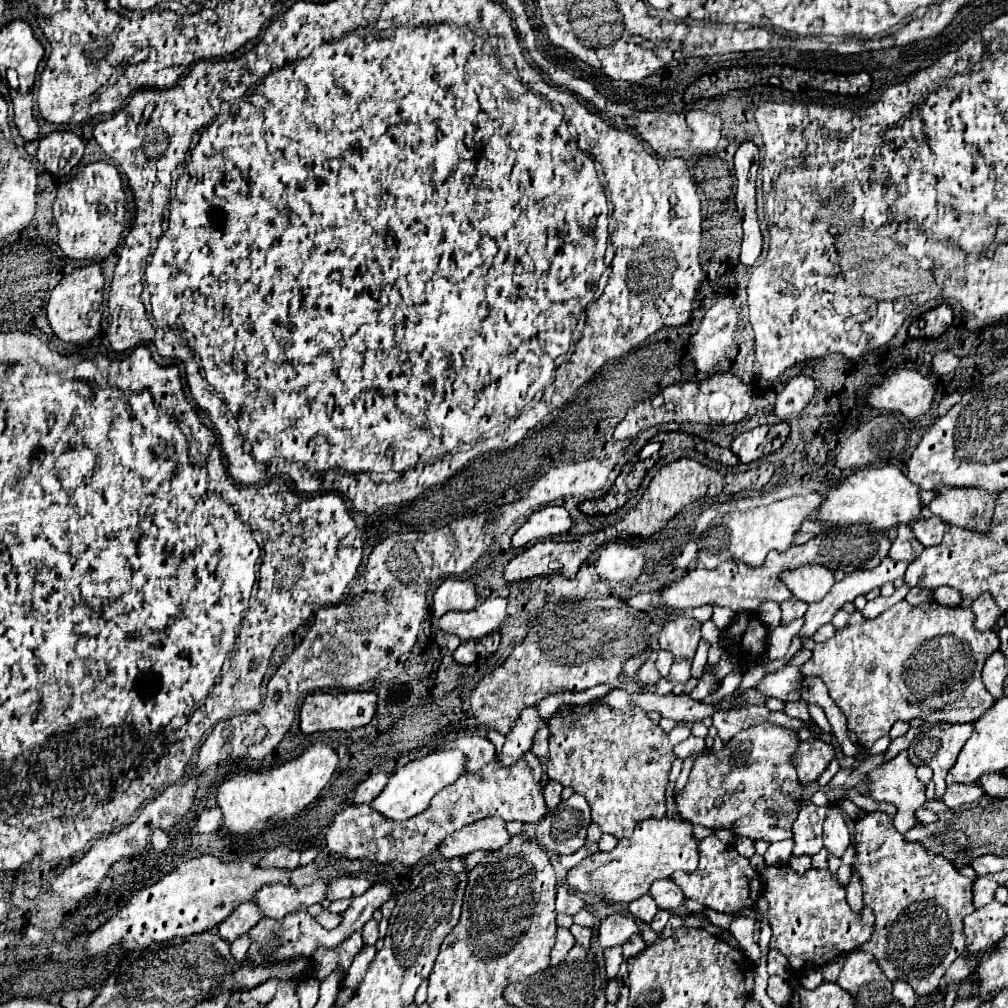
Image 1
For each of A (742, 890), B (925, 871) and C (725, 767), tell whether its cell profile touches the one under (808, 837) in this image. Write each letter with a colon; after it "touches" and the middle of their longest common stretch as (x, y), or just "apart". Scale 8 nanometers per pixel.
A: apart
B: apart
C: touches (794, 820)

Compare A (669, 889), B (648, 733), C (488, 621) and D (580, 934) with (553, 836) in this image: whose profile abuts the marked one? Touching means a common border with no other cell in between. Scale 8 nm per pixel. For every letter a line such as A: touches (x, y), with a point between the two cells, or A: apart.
A: apart
B: touches (587, 802)
C: apart
D: apart

